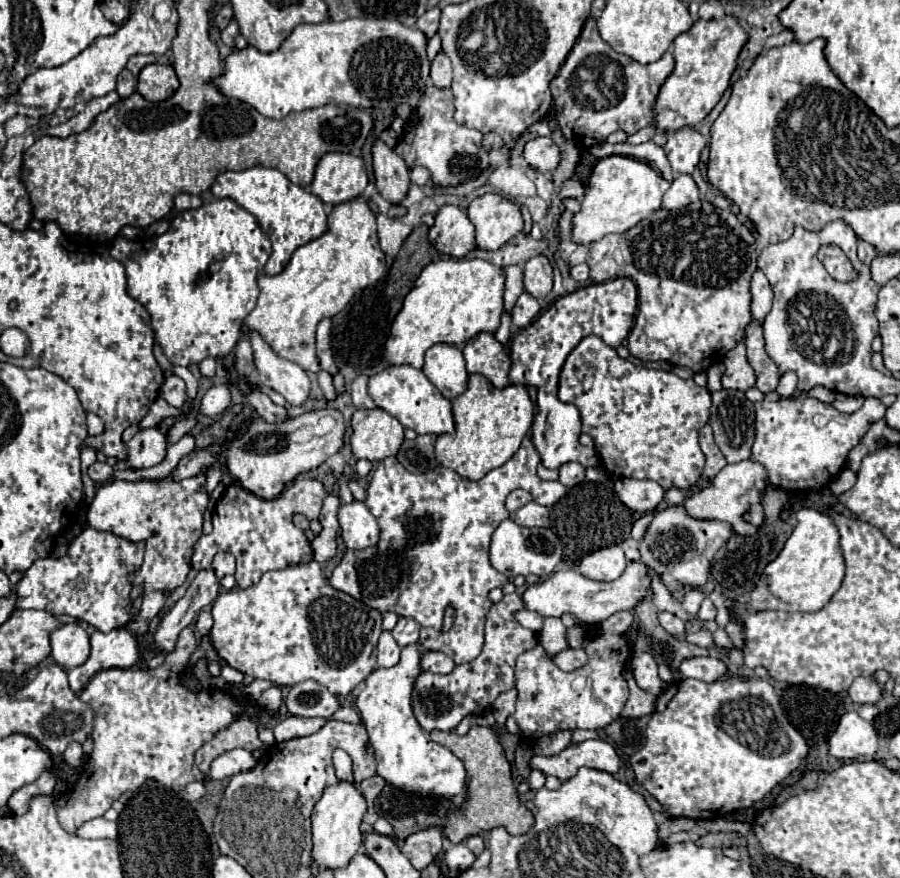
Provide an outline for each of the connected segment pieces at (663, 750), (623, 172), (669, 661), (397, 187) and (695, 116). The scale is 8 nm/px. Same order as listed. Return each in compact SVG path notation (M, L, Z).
M680 679L656 699L656 709L646 727L646 743L630 757L630 765L636 781L656 797L666 817L706 819L712 815L724 817L754 805L796 771L806 755L806 739L788 723L780 699L768 681L728 679L726 683L704 683Z
M620 155L600 159L592 169L588 195L582 199L580 213L574 215L574 241L590 243L600 241L608 233L628 231L662 205L662 197L668 187L670 181L666 181L658 169L644 161Z
M652 595L642 597L642 601L634 609L634 623L626 631L626 641L632 645L634 651L646 651L654 657L656 663L666 663L672 669L678 669L680 661L688 657L698 657L698 655L710 655L708 649L702 649L698 645L682 643L668 635L658 619L656 619L656 605L652 603Z
M380 139L372 147L372 155L378 193L392 205L402 203L410 189L410 177L404 159Z
M724 15L724 19L710 21L698 19L684 35L678 35L674 41L676 67L662 85L656 101L656 127L670 133L680 127L700 123L728 89L738 55L746 41L748 33L740 27L734 15Z

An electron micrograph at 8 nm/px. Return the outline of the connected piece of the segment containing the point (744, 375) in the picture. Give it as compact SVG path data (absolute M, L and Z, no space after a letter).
M742 337L742 341L738 341L738 345L730 353L726 353L724 365L726 365L726 371L722 375L722 387L738 389L738 391L746 391L746 389L754 387L756 377L754 377L754 369L750 367L750 363L746 359L744 337Z

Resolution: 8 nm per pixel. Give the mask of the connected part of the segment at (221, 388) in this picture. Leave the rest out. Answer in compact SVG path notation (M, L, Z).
M214 385L206 391L202 399L200 413L208 417L218 417L231 406L231 393L228 385Z

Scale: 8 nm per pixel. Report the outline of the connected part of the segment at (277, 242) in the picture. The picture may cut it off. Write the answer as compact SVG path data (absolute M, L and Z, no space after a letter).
M256 165L256 167L250 167L246 171L226 171L226 173L220 173L212 185L212 195L214 197L230 197L234 199L236 203L240 203L246 211L250 211L260 227L268 233L270 241L272 241L272 255L264 267L264 271L268 275L278 275L284 271L284 267L288 265L292 253L300 247L300 245L306 245L308 241L320 237L324 231L326 231L326 211L324 211L324 203L320 201L320 197L308 193L304 187L298 187L294 183L290 183L286 179L286 175L282 175L278 169L268 169L268 167L262 167L262 165Z

